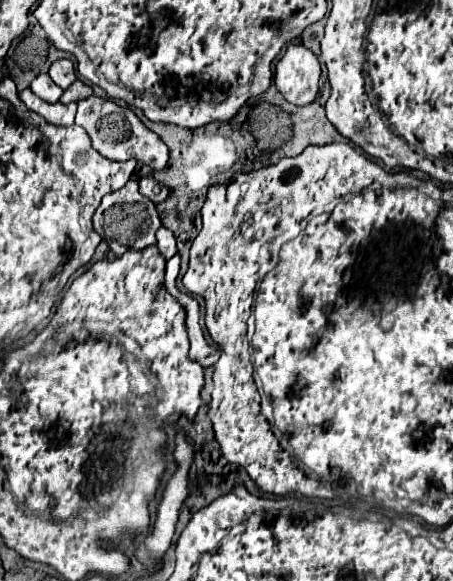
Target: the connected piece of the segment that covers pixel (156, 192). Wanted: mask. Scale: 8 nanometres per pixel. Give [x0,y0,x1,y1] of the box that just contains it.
[140,177,168,203]

